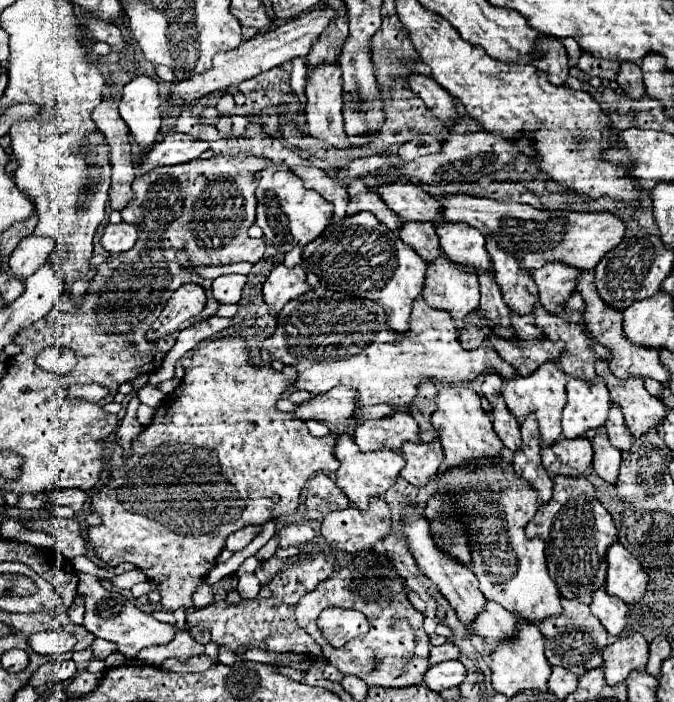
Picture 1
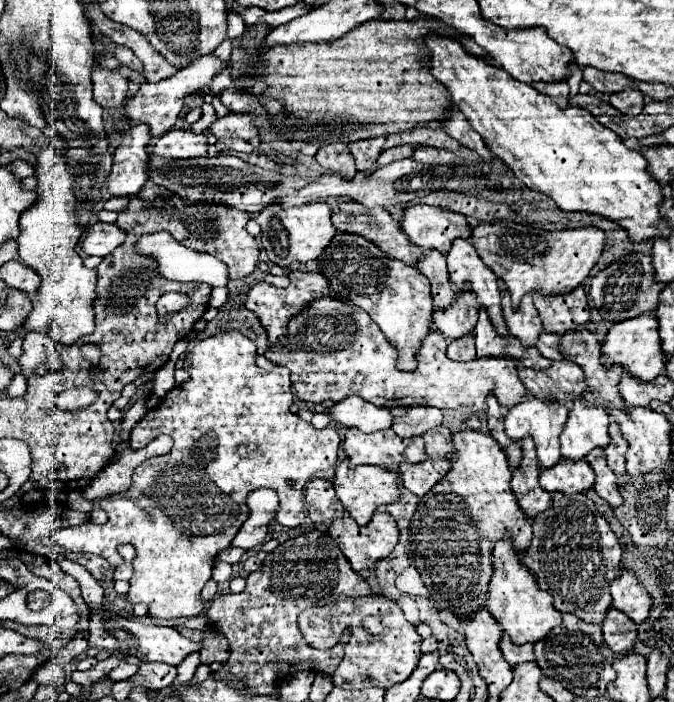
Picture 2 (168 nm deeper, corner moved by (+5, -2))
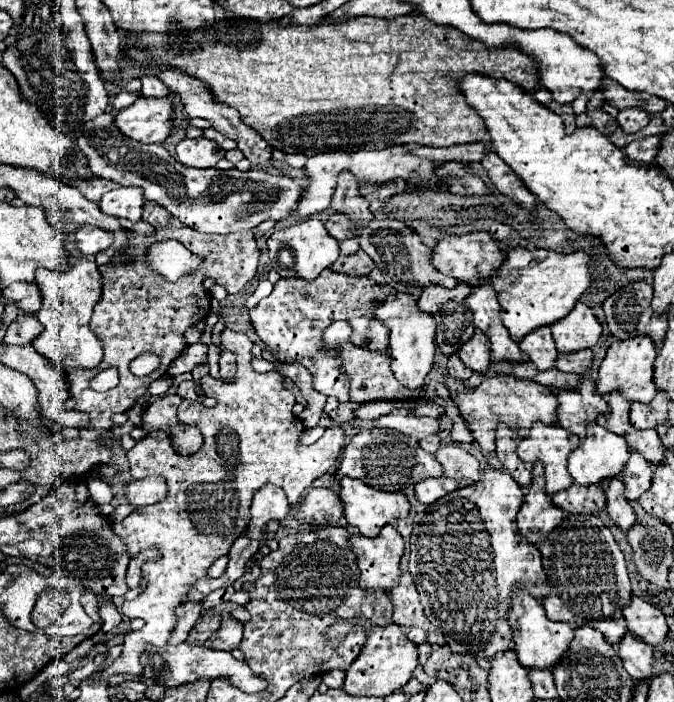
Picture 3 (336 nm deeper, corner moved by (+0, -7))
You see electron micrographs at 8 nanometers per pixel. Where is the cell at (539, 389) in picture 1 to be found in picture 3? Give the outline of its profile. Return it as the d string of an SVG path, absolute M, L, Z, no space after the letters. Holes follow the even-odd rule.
M534 422L528 430L528 436L518 442L518 456L528 466L532 466L536 460L544 464L548 496L572 484L572 478L566 470L566 458L570 450L578 446L578 442L580 438L570 434L566 428L544 422Z

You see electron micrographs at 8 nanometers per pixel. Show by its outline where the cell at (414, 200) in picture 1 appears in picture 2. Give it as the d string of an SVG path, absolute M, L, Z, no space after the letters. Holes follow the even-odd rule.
M415 205L403 211L401 227L413 245L449 253L455 239L469 239L473 225L461 213L451 213L439 207Z

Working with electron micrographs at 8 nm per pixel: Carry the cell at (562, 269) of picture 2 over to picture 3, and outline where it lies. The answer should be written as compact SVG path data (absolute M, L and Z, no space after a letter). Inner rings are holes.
M514 246L506 250L506 260L498 270L492 272L492 286L498 292L502 306L502 322L508 328L512 340L520 340L530 330L554 324L556 320L570 314L578 298L586 292L592 282L590 272L592 256L578 250L572 254L560 254L544 248L522 248Z

